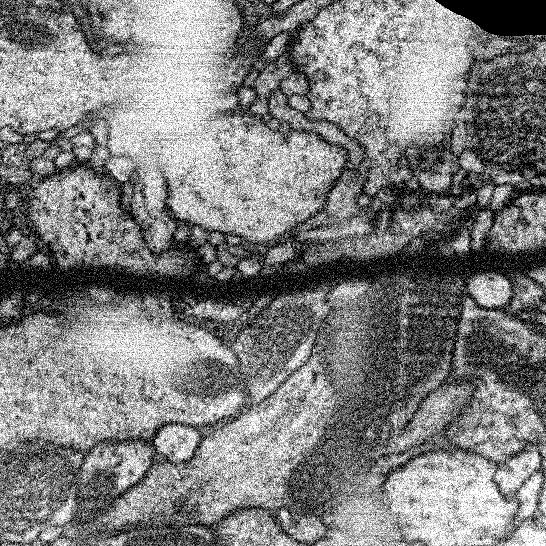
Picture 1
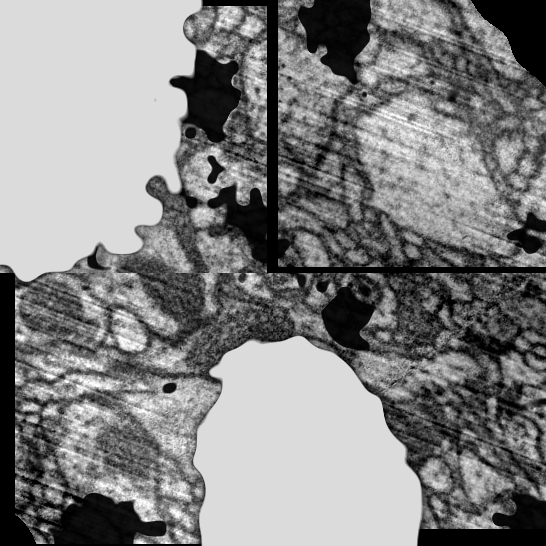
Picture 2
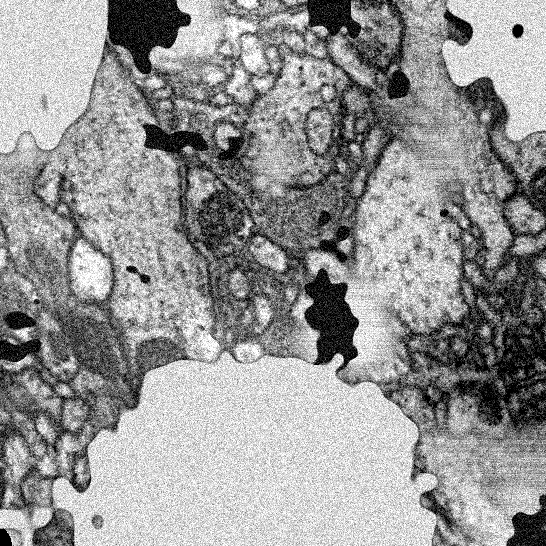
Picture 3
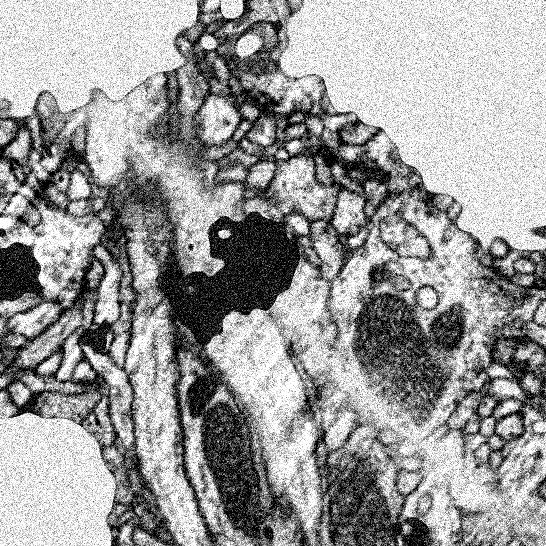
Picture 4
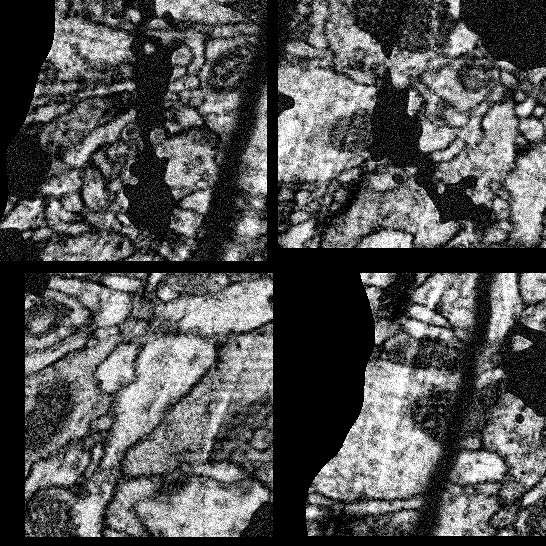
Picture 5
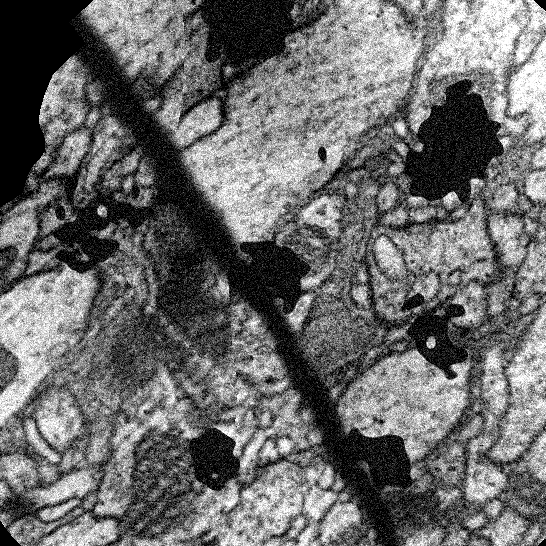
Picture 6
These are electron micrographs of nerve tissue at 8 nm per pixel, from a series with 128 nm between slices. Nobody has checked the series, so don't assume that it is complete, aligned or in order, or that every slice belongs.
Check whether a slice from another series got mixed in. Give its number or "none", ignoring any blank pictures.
4

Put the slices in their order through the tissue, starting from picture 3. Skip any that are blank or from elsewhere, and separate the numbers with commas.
3, 6, 1, 2, 5

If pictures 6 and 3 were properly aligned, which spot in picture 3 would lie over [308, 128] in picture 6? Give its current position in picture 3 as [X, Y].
[120, 147]

